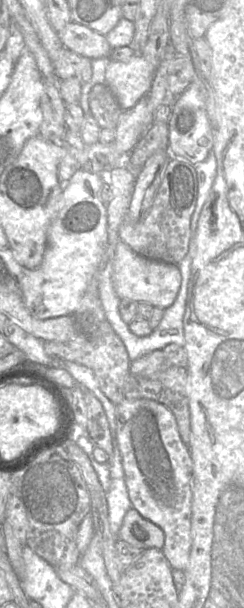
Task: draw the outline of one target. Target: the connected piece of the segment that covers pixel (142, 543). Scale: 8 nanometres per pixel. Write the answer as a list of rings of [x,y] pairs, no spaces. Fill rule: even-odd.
[[[133,508],[125,514],[116,536],[118,540],[140,549],[162,549],[165,542],[163,530]]]

